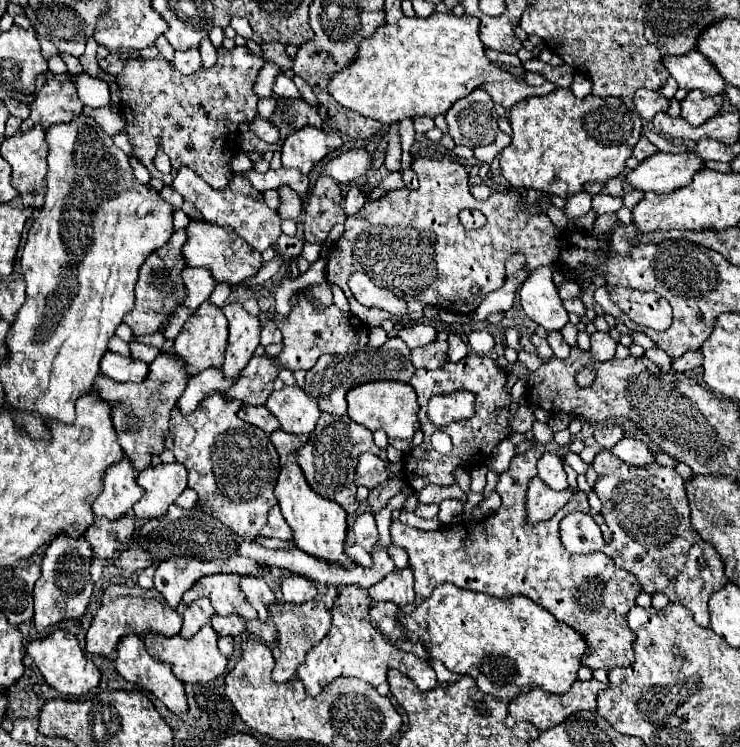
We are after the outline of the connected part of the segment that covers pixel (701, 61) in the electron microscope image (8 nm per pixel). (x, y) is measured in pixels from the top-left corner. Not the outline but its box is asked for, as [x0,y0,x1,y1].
[663,50,713,90]

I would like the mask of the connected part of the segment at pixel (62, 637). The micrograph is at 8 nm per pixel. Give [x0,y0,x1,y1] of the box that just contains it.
[25,628,99,696]

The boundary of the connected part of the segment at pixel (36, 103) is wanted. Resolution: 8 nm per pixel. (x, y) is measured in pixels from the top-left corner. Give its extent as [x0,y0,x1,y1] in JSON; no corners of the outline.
[21,78,83,130]

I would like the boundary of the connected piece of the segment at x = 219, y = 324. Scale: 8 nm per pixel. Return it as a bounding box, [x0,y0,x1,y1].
[173,300,227,374]

